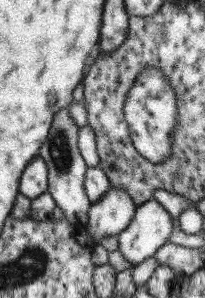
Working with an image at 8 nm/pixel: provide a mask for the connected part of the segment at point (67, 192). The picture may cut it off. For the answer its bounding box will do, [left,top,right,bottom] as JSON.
[37,108,91,226]

